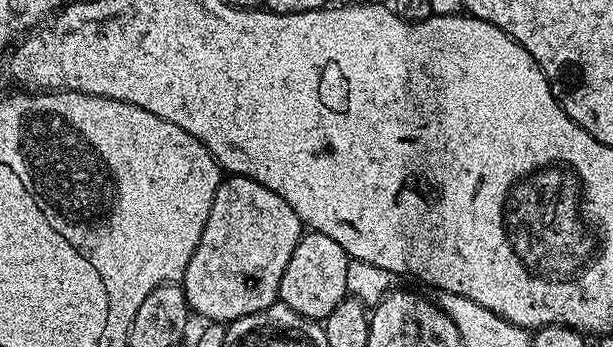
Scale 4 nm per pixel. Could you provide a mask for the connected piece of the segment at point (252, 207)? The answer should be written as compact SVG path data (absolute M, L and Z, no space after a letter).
M227 175L216 190L216 198L212 198L204 234L200 234L200 242L180 281L191 313L211 322L229 322L272 306L278 300L280 278L284 278L284 270L288 270L288 258L292 258L292 250L296 250L303 234L301 218L280 194L272 194L268 186L260 186L260 182L247 176Z

